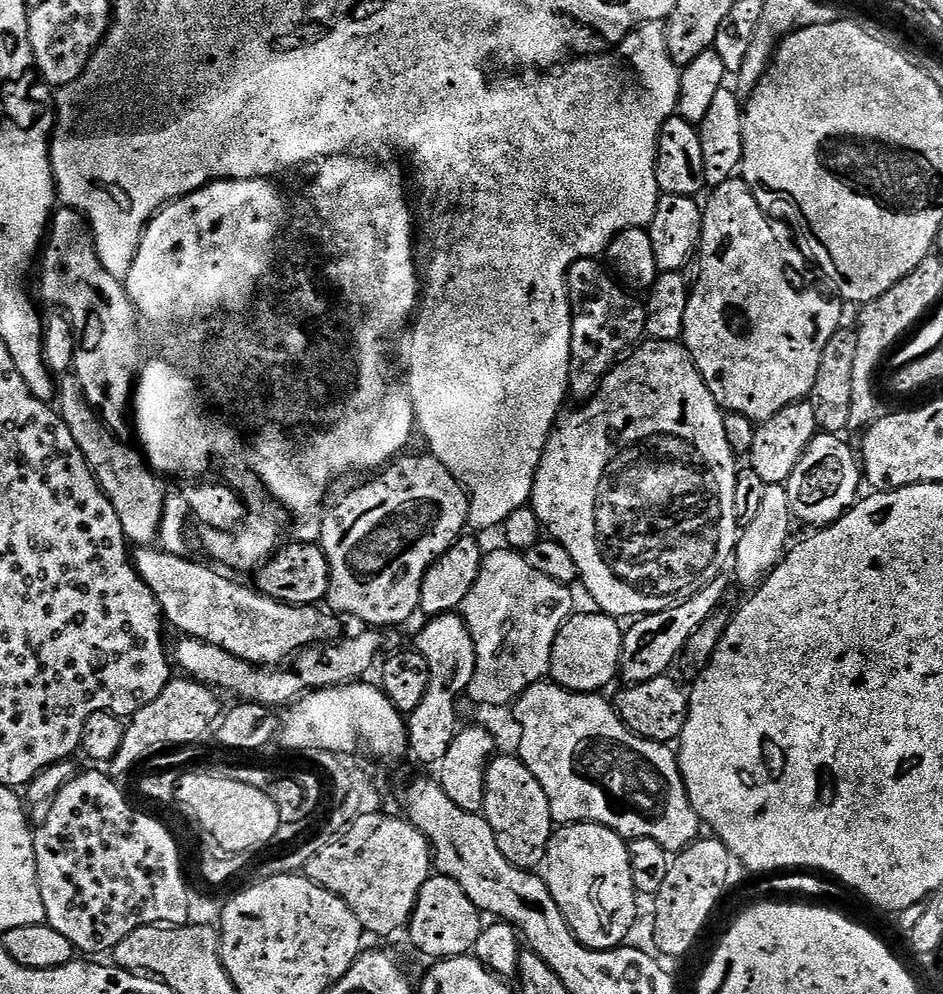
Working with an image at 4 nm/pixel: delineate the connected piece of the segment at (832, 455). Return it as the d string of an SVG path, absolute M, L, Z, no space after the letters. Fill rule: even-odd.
M817 434L788 479L787 489L792 503L792 514L797 521L815 526L836 523L858 503L862 484L862 464L852 453L850 445L836 434Z

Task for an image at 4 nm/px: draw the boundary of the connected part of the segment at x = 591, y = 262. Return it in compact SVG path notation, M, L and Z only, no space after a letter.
M596 258L575 260L568 269L568 301L572 311L568 391L573 397L576 395L580 402L591 397L604 381L604 375L615 368L621 357L645 335L645 305L627 296L632 294L625 291L600 262Z

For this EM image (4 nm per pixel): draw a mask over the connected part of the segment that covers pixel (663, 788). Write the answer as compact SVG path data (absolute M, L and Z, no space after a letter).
M555 682L532 685L512 706L515 719L522 725L519 759L542 786L550 802L553 823L563 826L595 822L612 829L625 840L650 838L669 854L683 852L701 835L702 821L688 801L688 789L680 774L677 753L671 747L635 736L621 722L615 707L602 697L600 694L570 692Z

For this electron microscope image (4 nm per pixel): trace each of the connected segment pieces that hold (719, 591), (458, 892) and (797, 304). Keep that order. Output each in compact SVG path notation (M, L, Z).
M727 575L720 576L710 586L706 586L698 594L694 594L677 608L655 612L649 616L639 617L632 629L624 632L624 652L620 655L619 675L624 676L624 684L633 686L650 682L654 678L665 675L675 665L680 652L690 642L690 638L710 617L717 615L720 603L728 592Z
M443 874L428 877L418 894L418 902L407 922L406 933L412 944L424 956L433 956L433 961L450 960L453 956L466 956L475 949L482 931L482 913L470 902L466 890Z
M733 178L722 182L717 188L711 189L708 204L703 205L704 209L704 229L700 235L700 246L698 249L698 261L700 260L700 277L696 284L691 285L688 293L688 305L686 306L686 322L684 323L684 335L682 343L692 356L694 366L702 374L710 394L715 398L725 413L733 416L745 416L747 420L753 422L765 422L778 415L784 408L791 407L792 404L799 404L811 393L814 382L818 378L818 366L822 362L822 354L826 350L826 342L834 338L834 334L841 331L840 308L841 305L835 299L827 300L824 296L819 296L812 288L799 288L795 284L796 276L788 269L788 260L784 257L784 252L780 249L780 244L776 241L776 232L773 221L758 206L754 194L748 188L747 182L742 178Z

